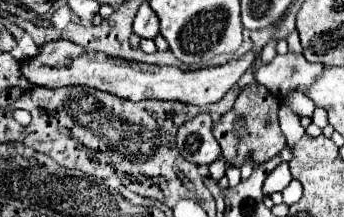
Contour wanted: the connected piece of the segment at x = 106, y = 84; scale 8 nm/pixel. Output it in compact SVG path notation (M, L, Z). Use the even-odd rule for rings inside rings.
M45 44L39 56L23 62L23 74L35 86L45 88L91 86L127 100L177 100L183 104L205 106L219 102L227 94L227 90L231 90L233 84L255 62L255 58L257 52L247 52L221 66L183 72L173 66L151 66L141 62L129 62L123 58L113 58L101 52L87 52L77 44Z

